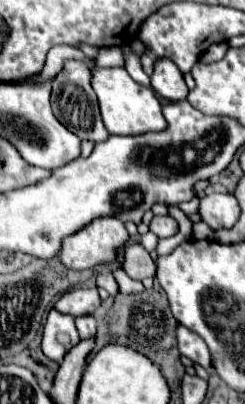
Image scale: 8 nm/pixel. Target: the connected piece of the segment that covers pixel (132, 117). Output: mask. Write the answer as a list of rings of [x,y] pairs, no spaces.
[[[123,67],[91,69],[91,87],[97,93],[103,123],[111,135],[141,135],[141,133],[165,129],[167,121],[161,113],[161,103],[153,93],[153,89],[135,83]]]

